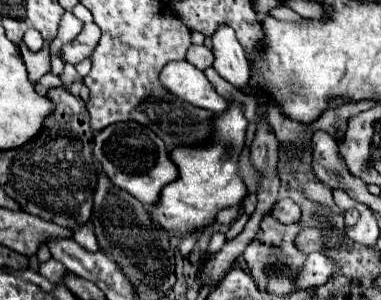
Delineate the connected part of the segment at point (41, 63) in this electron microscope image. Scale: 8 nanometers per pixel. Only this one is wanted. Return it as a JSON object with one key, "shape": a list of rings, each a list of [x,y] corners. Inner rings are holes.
{"shape":[[[23,41],[20,42],[20,52],[22,52],[22,58],[26,62],[26,68],[28,68],[32,80],[40,80],[44,74],[50,74],[52,72],[50,44],[51,41],[46,41],[42,50],[32,52]]]}

